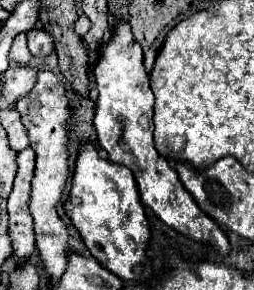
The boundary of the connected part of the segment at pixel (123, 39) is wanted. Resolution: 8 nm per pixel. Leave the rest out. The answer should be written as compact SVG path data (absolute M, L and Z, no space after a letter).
M127 25L113 29L111 39L103 45L99 61L93 65L93 77L99 91L95 101L93 127L97 131L99 145L109 153L109 161L125 165L133 171L141 201L171 229L177 233L211 247L221 255L231 253L225 231L205 215L193 201L193 195L181 185L175 167L161 157L153 145L153 91L149 87L147 71L143 69L143 49L133 41Z

